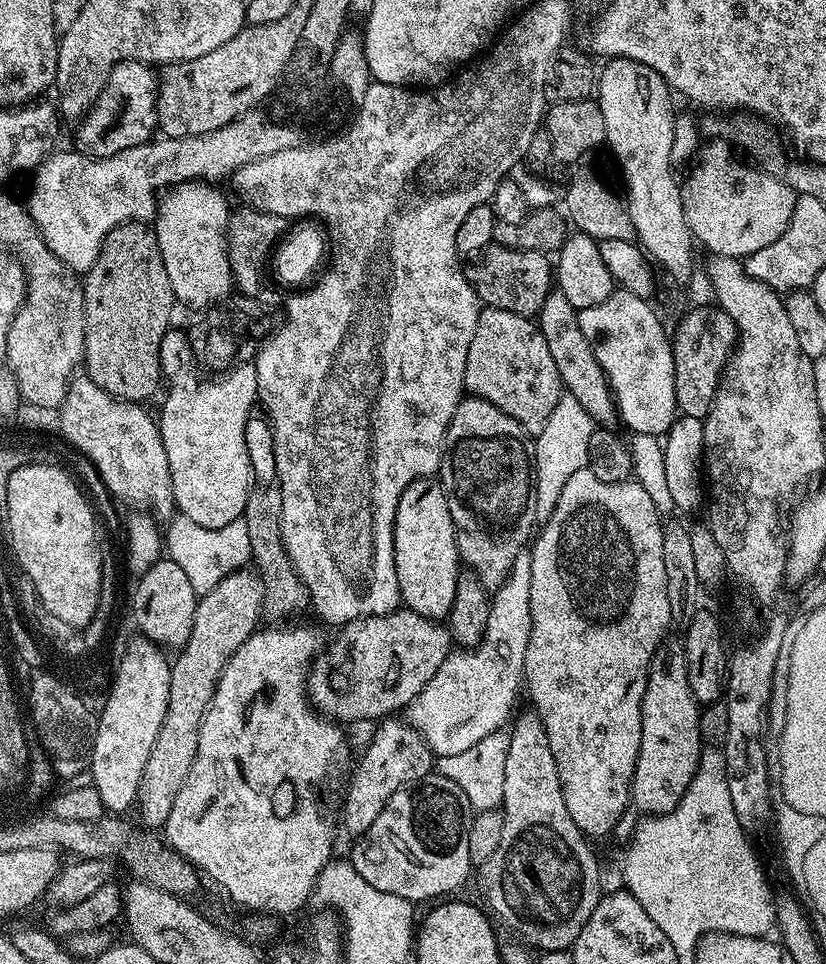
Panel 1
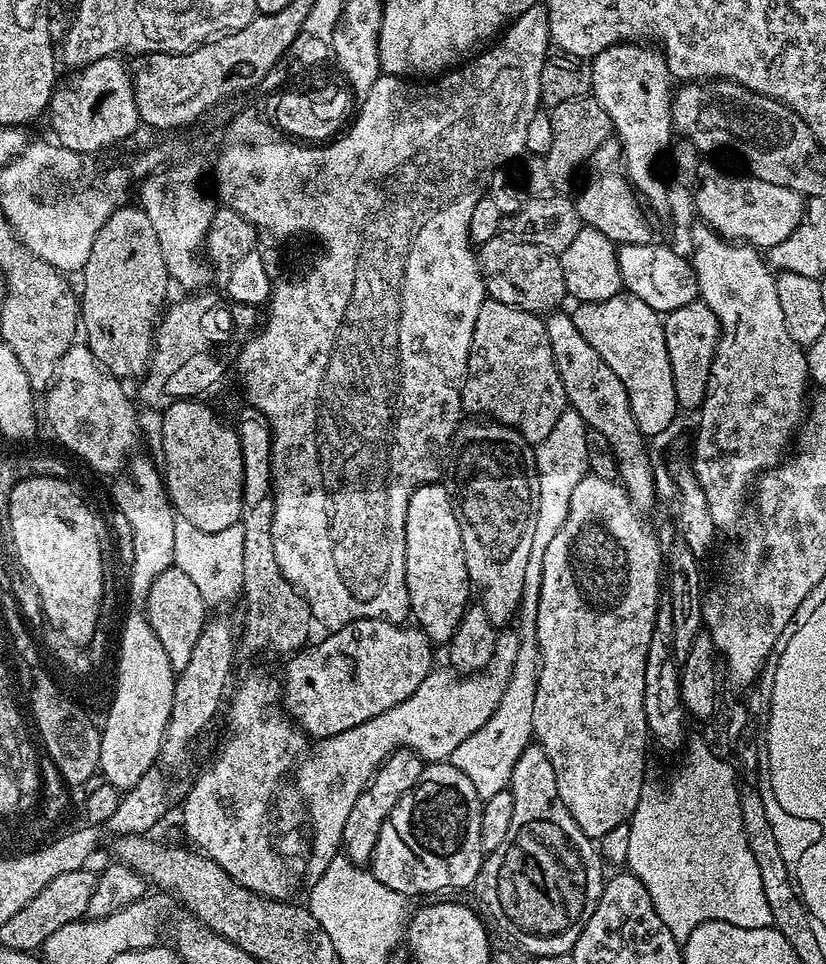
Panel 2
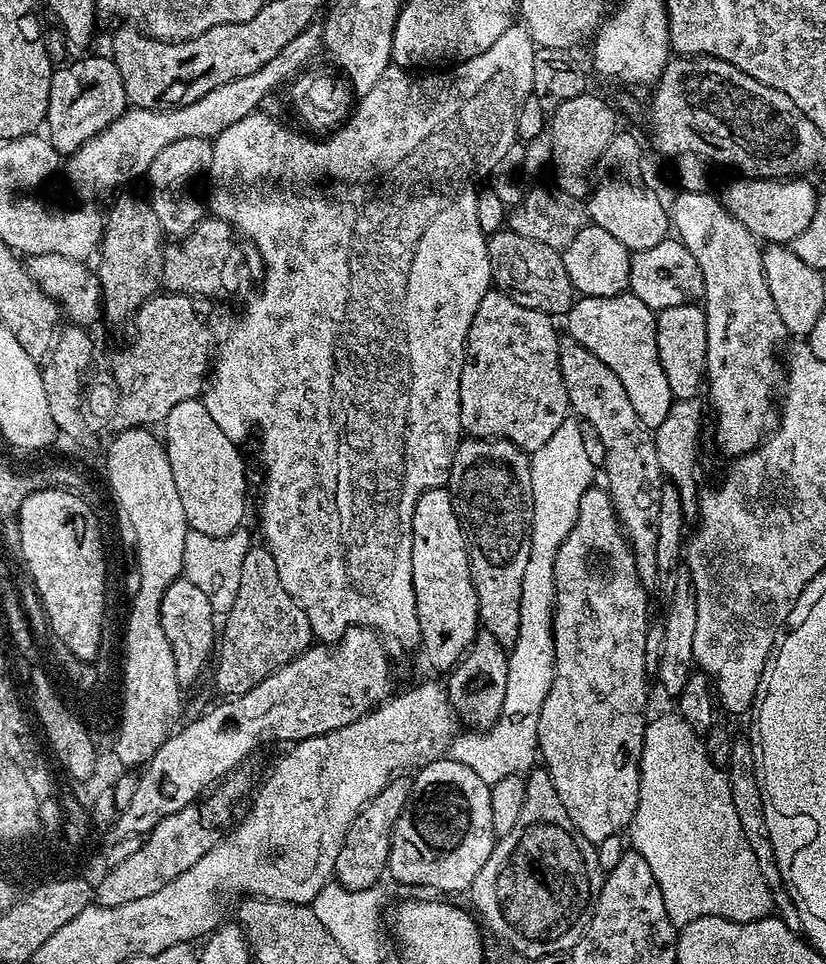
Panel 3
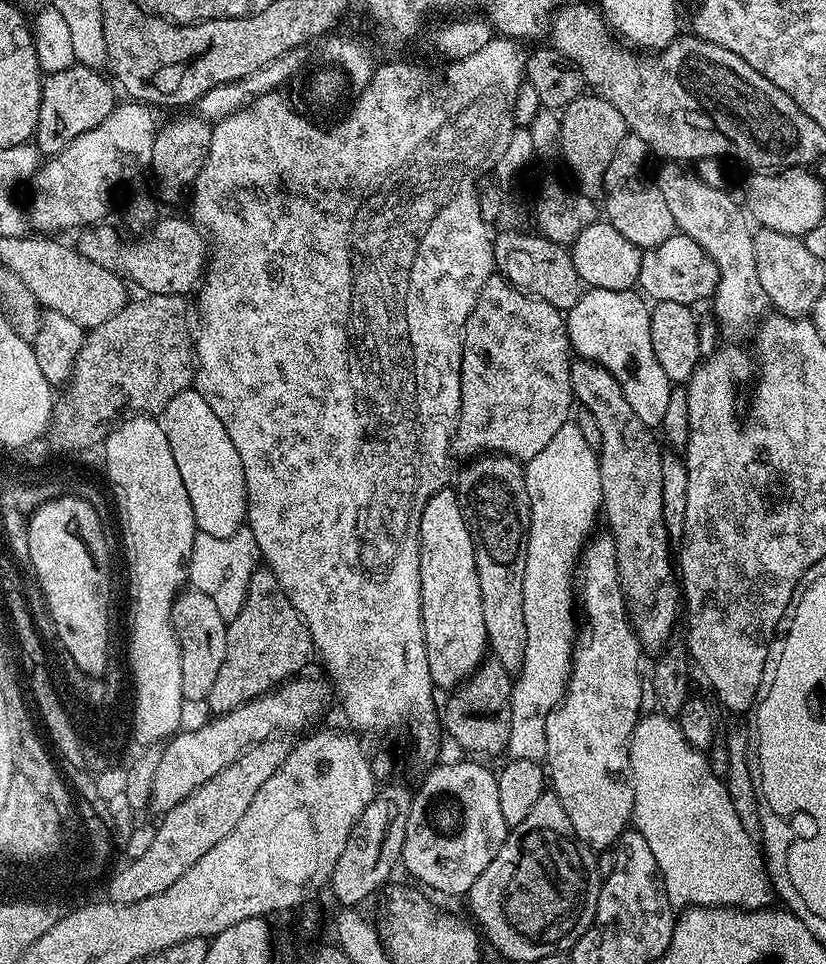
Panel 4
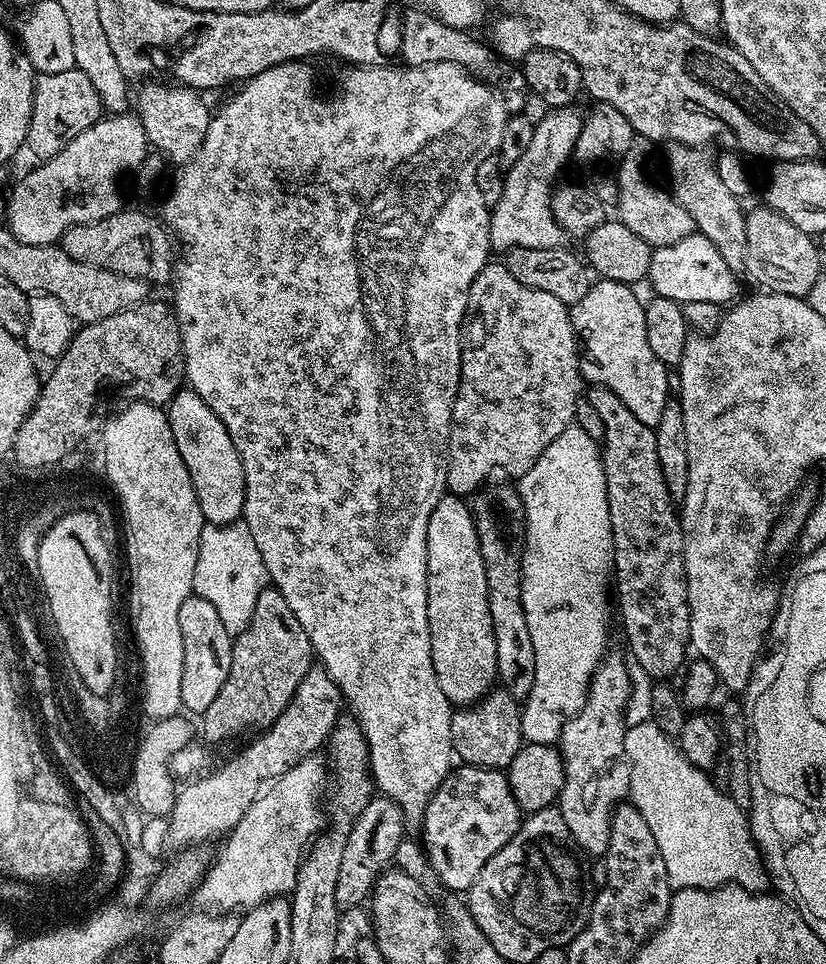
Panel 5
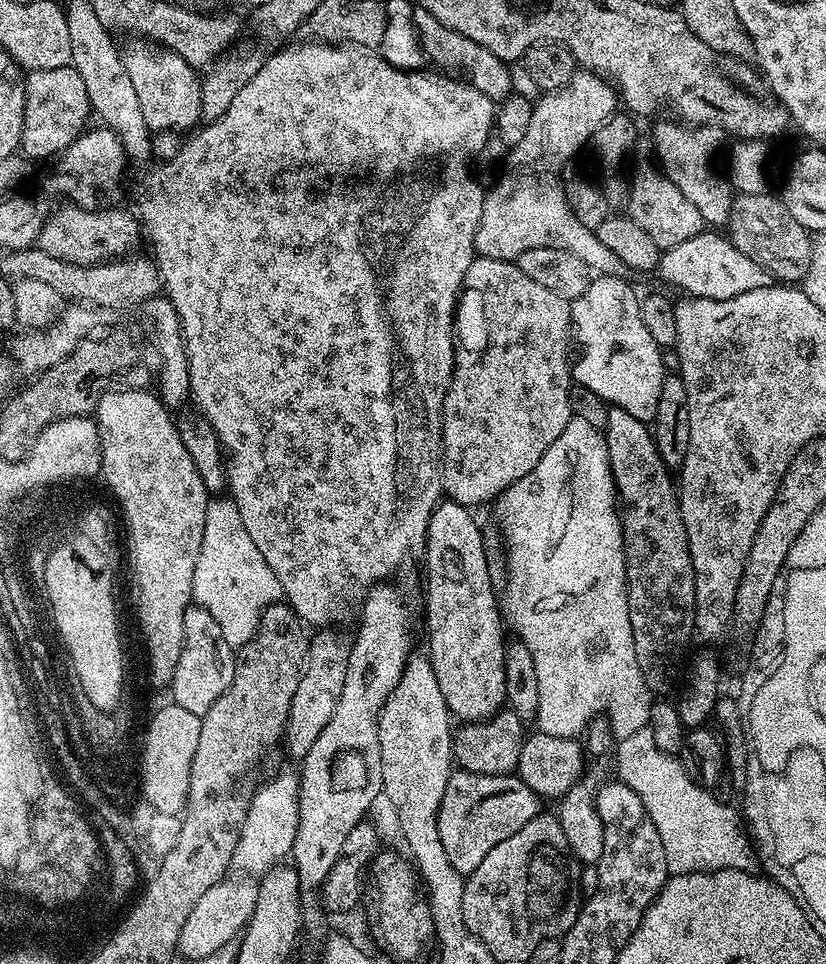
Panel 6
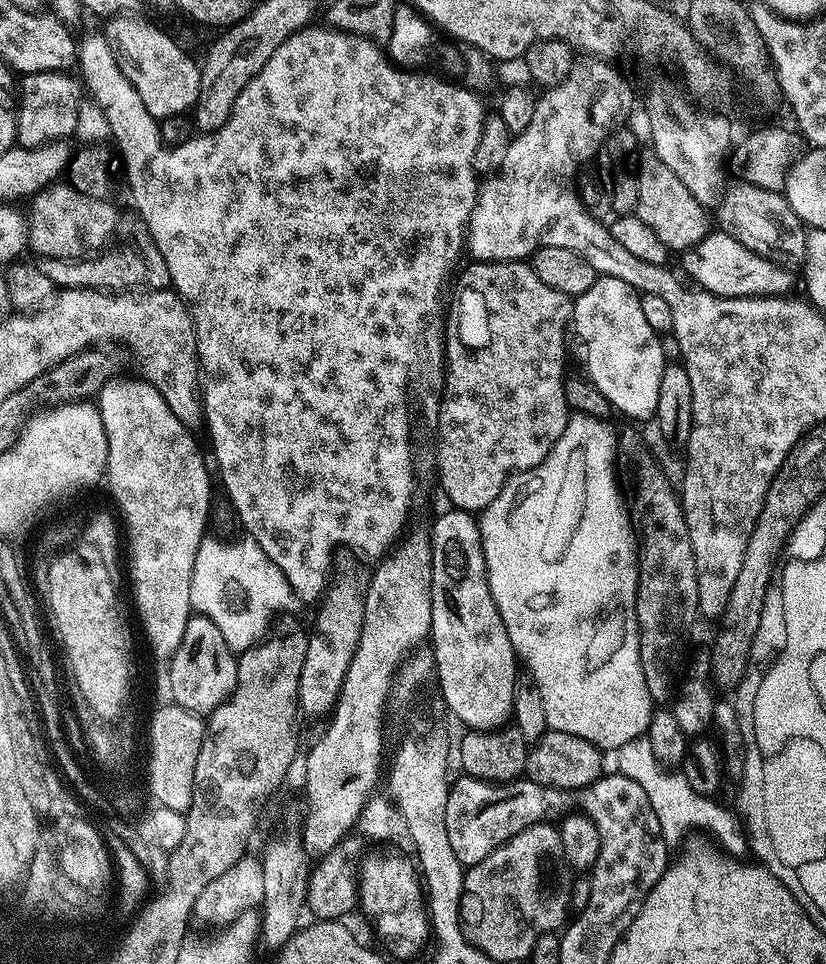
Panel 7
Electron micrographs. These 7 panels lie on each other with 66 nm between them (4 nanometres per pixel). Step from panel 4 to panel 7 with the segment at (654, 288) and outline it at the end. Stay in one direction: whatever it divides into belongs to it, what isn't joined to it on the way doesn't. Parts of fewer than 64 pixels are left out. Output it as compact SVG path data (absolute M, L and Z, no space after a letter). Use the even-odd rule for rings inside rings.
M723 230L709 231L693 248L683 253L684 268L693 285L714 296L743 296L759 298L762 296L787 295L794 284L792 270L785 265L759 256L754 250L742 246L728 232Z

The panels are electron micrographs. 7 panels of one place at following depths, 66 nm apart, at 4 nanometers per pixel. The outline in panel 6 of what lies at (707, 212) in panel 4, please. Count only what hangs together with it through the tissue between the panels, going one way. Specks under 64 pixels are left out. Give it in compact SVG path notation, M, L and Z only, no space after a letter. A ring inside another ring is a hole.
M680 124L657 126L656 140L654 139L655 159L663 172L674 182L674 186L678 186L678 190L682 190L682 194L686 194L686 198L694 204L698 214L702 214L705 225L727 225L734 192L721 169L716 169L716 155L719 154L724 140L726 141L725 133L715 126Z

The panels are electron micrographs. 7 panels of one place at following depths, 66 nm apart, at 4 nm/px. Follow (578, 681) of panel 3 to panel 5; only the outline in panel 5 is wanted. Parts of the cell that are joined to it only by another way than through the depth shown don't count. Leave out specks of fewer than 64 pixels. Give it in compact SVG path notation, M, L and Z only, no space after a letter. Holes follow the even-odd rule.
M615 650L600 661L588 685L588 699L582 710L566 722L558 747L564 759L564 785L558 807L581 853L603 858L610 846L610 822L616 805L629 799L630 766L624 753L624 730L628 699L632 693L630 668Z

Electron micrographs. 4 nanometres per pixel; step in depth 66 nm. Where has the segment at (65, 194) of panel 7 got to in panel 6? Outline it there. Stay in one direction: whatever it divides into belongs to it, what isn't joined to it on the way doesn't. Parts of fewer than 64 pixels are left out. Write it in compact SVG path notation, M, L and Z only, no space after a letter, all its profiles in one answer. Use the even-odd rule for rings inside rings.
M68 202L40 226L38 247L52 258L79 265L99 265L124 258L136 243L142 240L142 224L131 211L123 212L120 206L79 208Z

